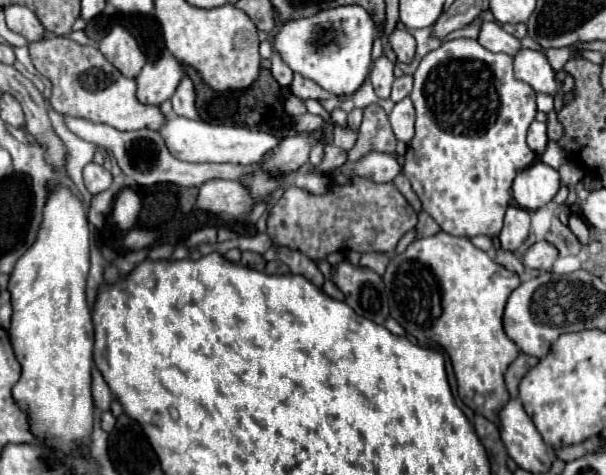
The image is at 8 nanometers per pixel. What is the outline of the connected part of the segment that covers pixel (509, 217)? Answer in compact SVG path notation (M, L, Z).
M510 205L508 211L506 211L504 227L498 235L502 249L516 251L526 241L528 233L530 233L530 213L526 209Z

